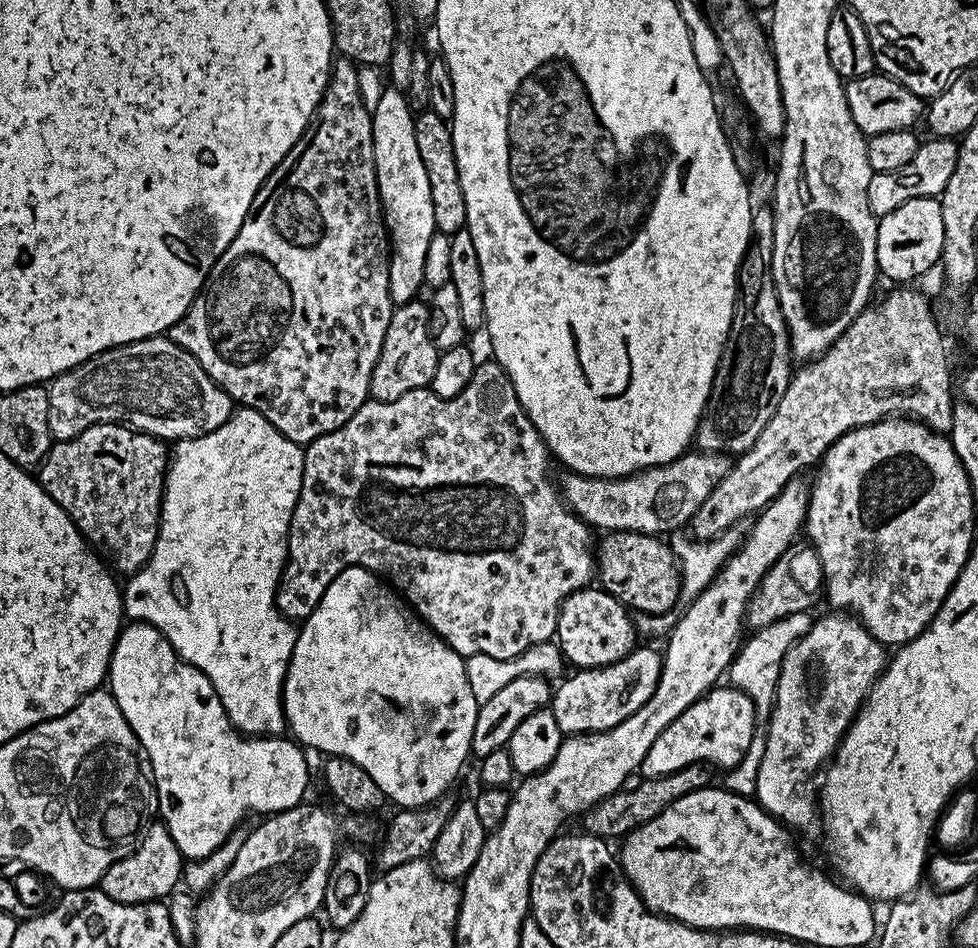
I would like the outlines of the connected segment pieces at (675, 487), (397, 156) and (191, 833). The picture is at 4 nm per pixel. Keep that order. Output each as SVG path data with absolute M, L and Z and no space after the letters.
M689 450L668 464L659 464L657 468L646 468L643 472L615 480L580 476L564 470L558 476L560 499L593 530L604 528L605 533L644 532L648 536L660 536L664 532L672 534L691 521L698 506L710 498L714 486L730 474L733 463L733 457L726 452Z
M388 86L376 104L374 100L374 166L392 254L390 298L396 306L408 304L421 295L425 287L426 250L430 246L430 238L437 232L434 206L430 202L430 182L426 179L426 166L422 166L422 157L418 154L418 141L414 139L415 121L414 109L401 89Z
M128 622L121 627L120 635L116 637L116 644L112 648L112 661L108 664L106 680L109 685L112 683L110 685L112 696L118 702L130 730L134 730L141 748L144 749L144 753L148 755L148 760L152 764L154 800L158 805L159 819L166 825L168 833L174 838L181 856L189 861L201 860L210 854L214 854L214 850L218 850L218 846L225 844L228 837L241 827L240 819L247 812L264 812L260 814L284 812L287 808L295 808L297 804L305 799L304 791L308 788L308 760L304 757L305 749L292 738L280 740L284 738L257 738L252 734L238 734L236 729L232 727L230 718L210 682L210 678L206 678L206 674L202 670L198 670L192 664L187 664L172 649L168 639L152 624Z

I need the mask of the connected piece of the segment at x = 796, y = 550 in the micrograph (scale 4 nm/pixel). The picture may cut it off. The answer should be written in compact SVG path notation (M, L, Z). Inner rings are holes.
M794 542L766 570L754 594L748 599L746 624L755 630L770 626L770 622L778 622L778 618L786 618L790 614L798 614L815 609L815 604L822 600L824 587L824 570L820 567L820 555L816 553L811 543Z

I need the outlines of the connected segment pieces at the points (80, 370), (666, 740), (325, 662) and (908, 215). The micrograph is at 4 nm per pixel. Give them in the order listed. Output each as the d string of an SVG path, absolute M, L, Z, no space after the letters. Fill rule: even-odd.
M164 334L107 348L53 378L47 389L48 425L53 441L74 438L95 424L122 424L137 432L158 436L165 442L193 440L196 436L210 434L210 430L218 430L218 426L228 421L234 411L234 402L226 390L215 384L191 354Z
M716 686L705 692L682 715L674 718L674 722L670 722L670 726L666 726L666 730L662 730L662 734L658 734L658 738L654 738L654 746L650 746L646 758L640 764L639 775L641 777L665 776L674 770L682 770L687 764L705 766L717 764L720 768L732 768L743 758L744 751L751 746L752 739L756 736L756 723L758 723L756 707L752 699L741 688L720 687Z
M354 567L343 568L326 586L326 594L318 602L318 606L299 625L294 650L288 659L288 673L284 679L284 718L287 727L292 728L291 735L301 745L309 749L317 748L328 756L344 756L350 762L362 766L374 782L384 791L385 797L392 800L401 809L423 808L429 803L428 784L448 784L460 772L464 759L469 759L472 751L472 735L474 734L474 722L476 721L476 709L478 707L474 694L470 694L470 682L466 678L464 669L465 657L457 654L449 645L444 643L425 621L417 618L412 609L402 603L401 597L381 577L368 568Z
M935 196L930 198L914 198L910 202L902 202L898 210L890 210L890 214L879 217L876 225L878 242L876 243L876 267L881 277L889 276L892 282L916 282L919 276L924 276L932 267L940 264L940 255L944 245L942 230L942 206Z

